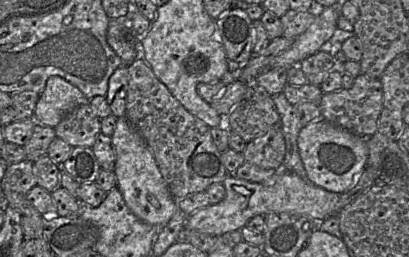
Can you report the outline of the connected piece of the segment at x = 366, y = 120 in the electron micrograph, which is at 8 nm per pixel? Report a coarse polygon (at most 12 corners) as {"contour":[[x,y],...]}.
{"contour":[[359,74],[325,93],[321,118],[368,138],[383,106],[380,78]]}

